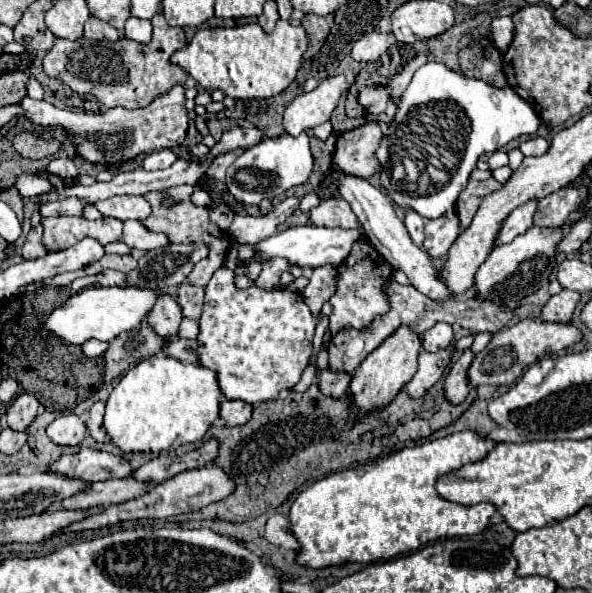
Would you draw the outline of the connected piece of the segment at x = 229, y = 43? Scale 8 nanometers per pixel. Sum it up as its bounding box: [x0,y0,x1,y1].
[173,19,307,99]

